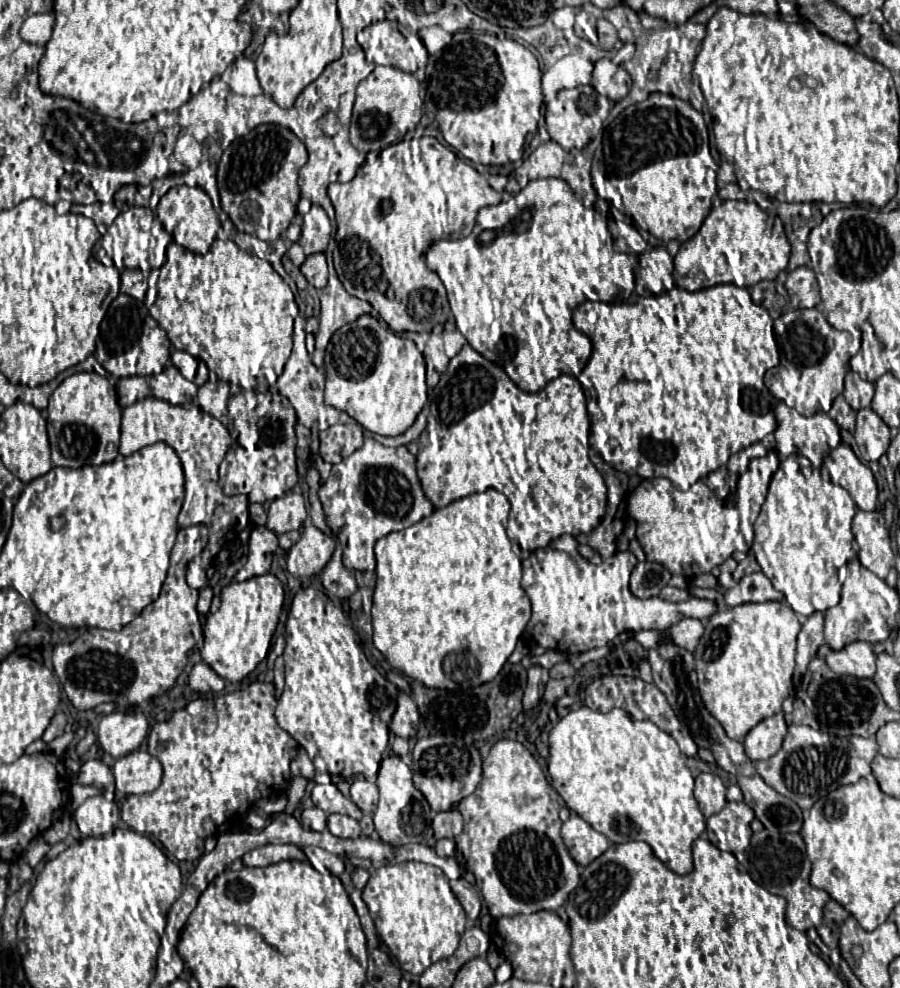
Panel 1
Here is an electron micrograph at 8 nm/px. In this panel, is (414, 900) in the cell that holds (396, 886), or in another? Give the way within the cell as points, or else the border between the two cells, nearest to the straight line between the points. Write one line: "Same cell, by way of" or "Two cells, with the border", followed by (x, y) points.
Same cell, by way of (402, 895)

